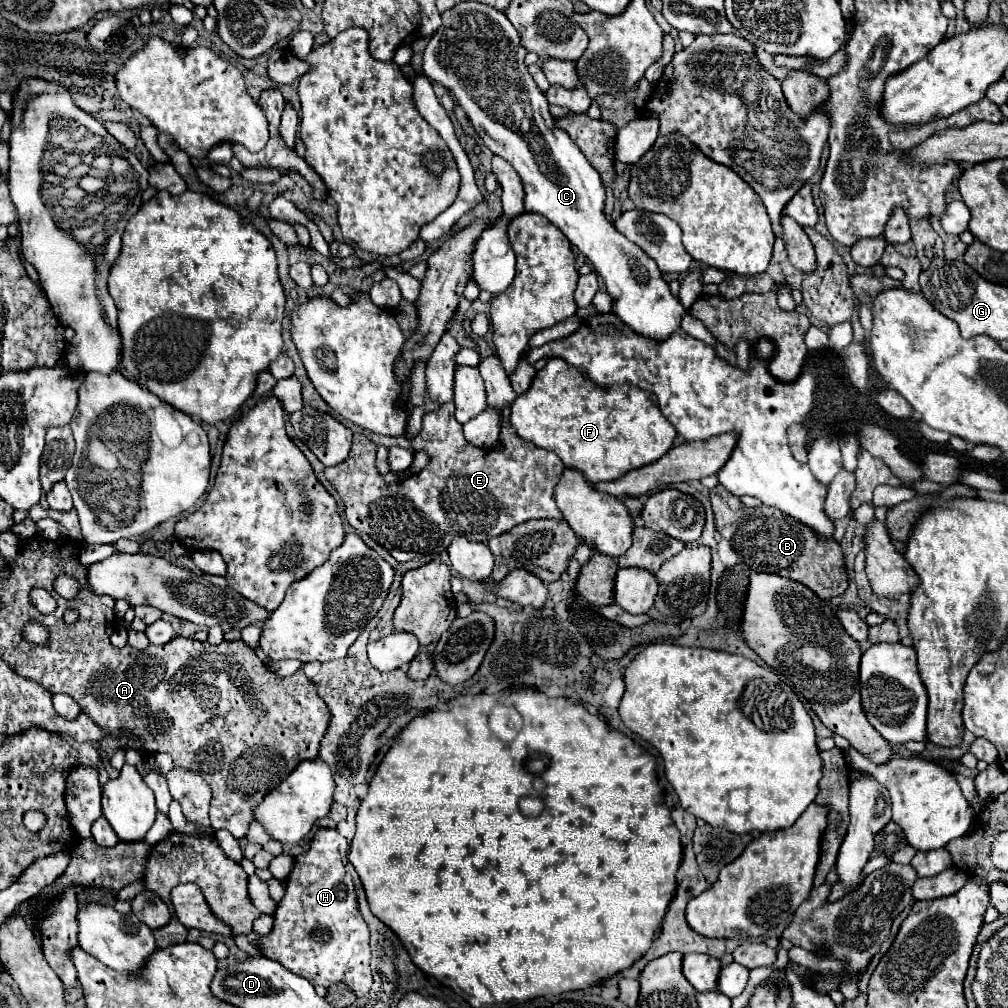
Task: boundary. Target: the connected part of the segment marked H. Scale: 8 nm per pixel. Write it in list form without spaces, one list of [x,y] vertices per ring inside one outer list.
[[[318,829],[318,831],[316,831],[316,835],[314,835],[314,839],[312,839],[312,843],[310,843],[310,849],[304,851],[304,853],[300,853],[300,855],[296,857],[296,861],[294,861],[294,869],[290,871],[290,875],[288,875],[288,879],[286,879],[286,895],[284,895],[284,899],[278,903],[276,913],[274,913],[274,929],[272,929],[266,937],[260,937],[260,949],[262,949],[262,953],[264,953],[266,957],[284,963],[284,967],[288,967],[290,971],[294,971],[296,975],[306,977],[312,985],[330,987],[332,983],[344,981],[348,987],[352,987],[352,989],[356,991],[358,997],[362,997],[362,995],[366,995],[368,989],[372,987],[370,945],[368,945],[370,935],[368,935],[368,925],[364,923],[364,919],[362,919],[362,915],[360,915],[360,911],[358,911],[358,907],[356,907],[356,891],[354,891],[354,881],[352,881],[352,869],[354,869],[354,867],[352,867],[352,863],[348,861],[348,849],[350,849],[348,841],[346,841],[336,829]]]

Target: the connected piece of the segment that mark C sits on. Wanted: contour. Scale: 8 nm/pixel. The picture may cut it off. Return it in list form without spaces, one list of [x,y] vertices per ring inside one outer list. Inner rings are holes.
[[[468,1],[442,13],[442,25],[430,39],[422,57],[422,73],[432,81],[442,83],[450,91],[450,95],[468,113],[474,129],[478,131],[486,147],[494,155],[500,155],[508,163],[512,163],[512,167],[520,173],[526,193],[524,209],[550,219],[568,237],[568,241],[586,255],[598,275],[602,275],[606,291],[612,297],[612,313],[618,315],[632,331],[644,335],[646,339],[668,339],[668,335],[672,335],[672,331],[680,327],[686,309],[682,307],[680,299],[670,293],[668,283],[662,279],[656,263],[652,263],[652,259],[648,259],[644,251],[634,247],[632,241],[624,239],[624,235],[620,235],[616,227],[604,217],[606,193],[600,181],[600,173],[588,163],[588,159],[584,159],[576,143],[558,127],[554,127],[554,117],[548,111],[548,101],[530,77],[524,65],[524,57],[526,51],[520,43],[520,35],[516,33],[512,23],[508,23],[506,15],[502,11],[496,11],[494,7]]]

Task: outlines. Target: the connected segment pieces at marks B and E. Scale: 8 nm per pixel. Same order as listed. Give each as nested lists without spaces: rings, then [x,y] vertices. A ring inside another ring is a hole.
[[[716,485],[710,493],[712,511],[716,517],[716,531],[732,545],[740,561],[760,573],[776,573],[810,587],[820,599],[832,599],[844,595],[848,589],[848,573],[844,567],[844,553],[840,543],[816,543],[816,537],[808,527],[796,523],[796,519],[784,515],[776,507],[744,507],[740,499],[728,493],[722,485]]]
[[[450,401],[444,403],[438,411],[426,413],[419,435],[410,441],[414,451],[430,453],[432,459],[420,473],[410,475],[396,485],[388,485],[374,467],[374,441],[370,441],[366,435],[354,435],[354,445],[348,459],[336,467],[328,467],[326,479],[336,487],[338,495],[344,501],[344,515],[348,523],[356,531],[368,533],[376,543],[384,545],[384,549],[396,561],[402,563],[422,559],[426,555],[440,555],[446,551],[448,543],[454,537],[464,535],[468,541],[486,543],[492,537],[498,537],[530,519],[560,519],[562,515],[556,507],[556,501],[552,499],[552,491],[564,471],[564,463],[558,459],[556,453],[540,449],[526,439],[520,439],[510,421],[506,421],[504,425],[506,429],[502,433],[498,449],[484,451],[480,447],[474,447],[464,439],[462,425],[454,419],[454,403]]]

